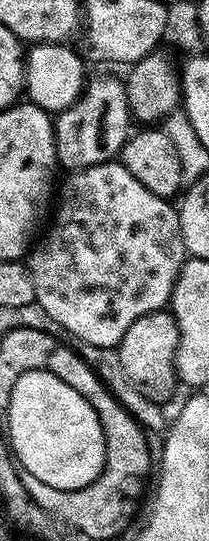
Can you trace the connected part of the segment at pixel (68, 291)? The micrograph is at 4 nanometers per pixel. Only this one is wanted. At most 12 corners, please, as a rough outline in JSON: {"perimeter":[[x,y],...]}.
{"perimeter":[[120,161],[60,183],[27,258],[66,335],[115,348],[169,306],[172,201]]}

